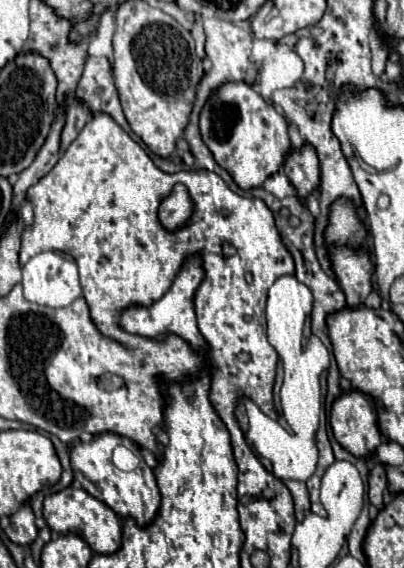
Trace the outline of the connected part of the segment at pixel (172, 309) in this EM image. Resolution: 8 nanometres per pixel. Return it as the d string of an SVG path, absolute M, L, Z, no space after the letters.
M195 253L193 257L185 257L171 289L161 299L157 299L149 307L131 305L129 309L121 311L121 315L119 315L121 329L125 329L127 333L133 333L133 335L139 335L139 337L153 339L153 341L163 341L169 333L175 333L181 339L185 339L189 343L189 347L193 347L195 351L205 351L207 343L197 329L197 319L195 319L195 309L193 309L193 297L195 297L195 291L203 279L205 279L205 269L203 269L201 255Z

